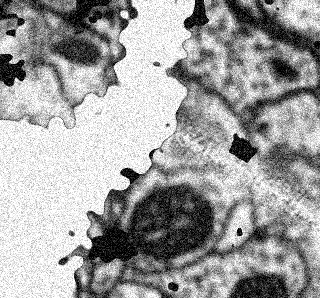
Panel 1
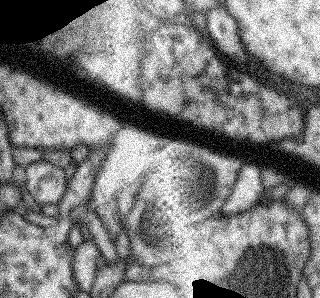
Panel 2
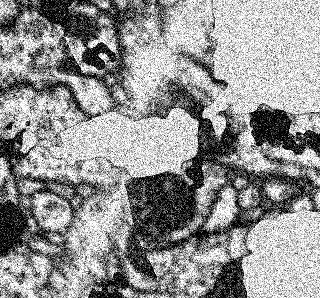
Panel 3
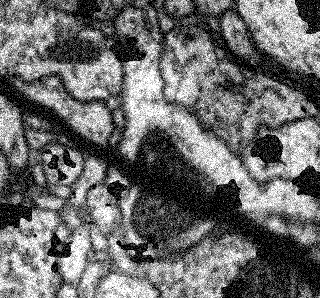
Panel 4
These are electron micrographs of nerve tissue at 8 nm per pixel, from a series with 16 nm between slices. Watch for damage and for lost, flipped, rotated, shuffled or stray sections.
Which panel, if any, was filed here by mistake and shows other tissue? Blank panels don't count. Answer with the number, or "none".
none

